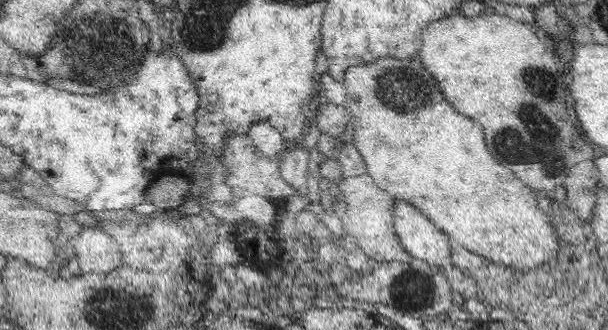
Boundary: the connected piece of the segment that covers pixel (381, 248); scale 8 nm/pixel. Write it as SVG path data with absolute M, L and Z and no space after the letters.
M367 173L359 176L345 177L339 185L341 195L346 201L348 217L350 217L350 233L356 239L357 249L368 255L374 262L400 261L408 264L414 259L402 248L398 235L396 235L392 209L394 197L387 191L377 189Z

